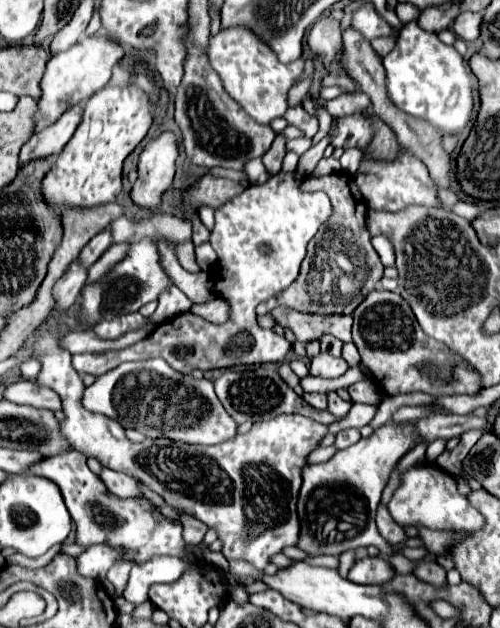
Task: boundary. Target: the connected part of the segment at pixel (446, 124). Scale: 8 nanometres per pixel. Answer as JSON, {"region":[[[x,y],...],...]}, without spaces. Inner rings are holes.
{"region":[[[411,21],[407,25],[403,25],[403,29],[399,31],[395,49],[383,57],[383,65],[387,69],[387,89],[389,89],[389,97],[391,101],[405,113],[413,115],[413,117],[421,117],[427,119],[429,123],[433,123],[437,127],[437,131],[441,135],[451,135],[451,133],[459,133],[473,111],[473,97],[471,97],[471,71],[465,67],[463,57],[451,47],[445,45],[437,39],[435,33],[429,33],[425,29],[421,29],[417,25],[417,21]]]}

